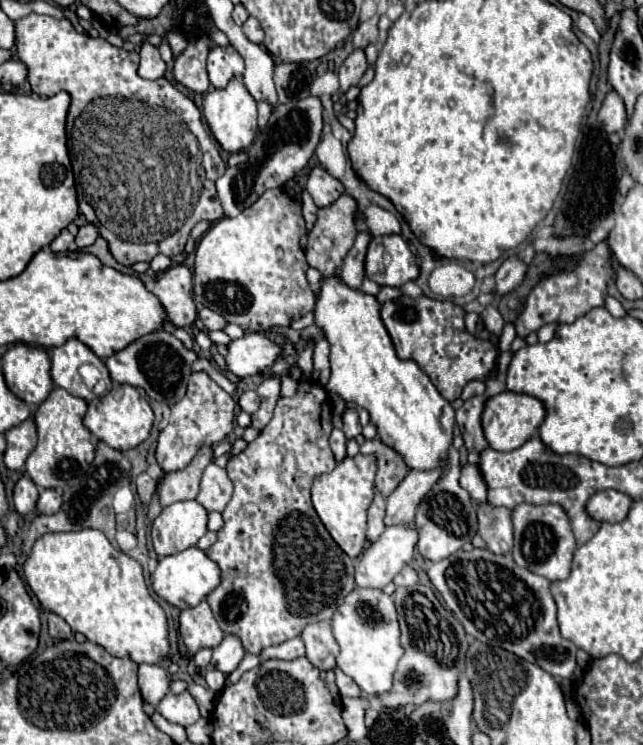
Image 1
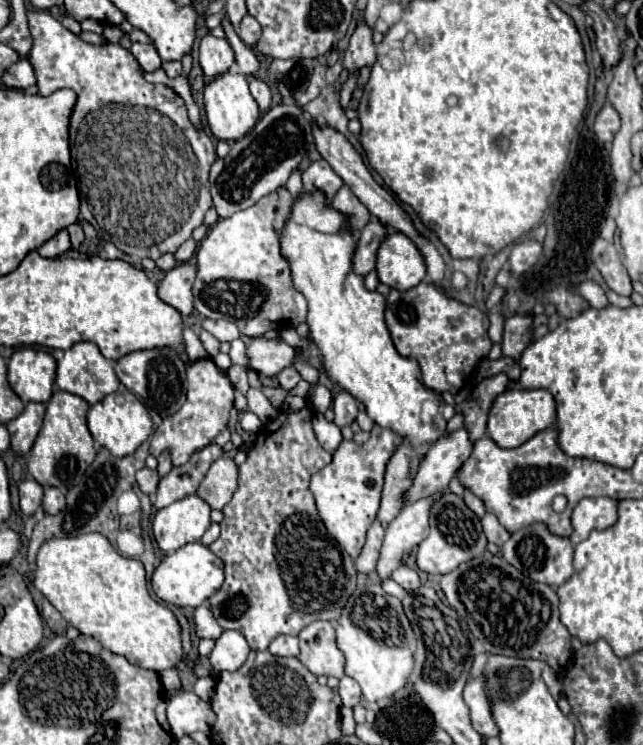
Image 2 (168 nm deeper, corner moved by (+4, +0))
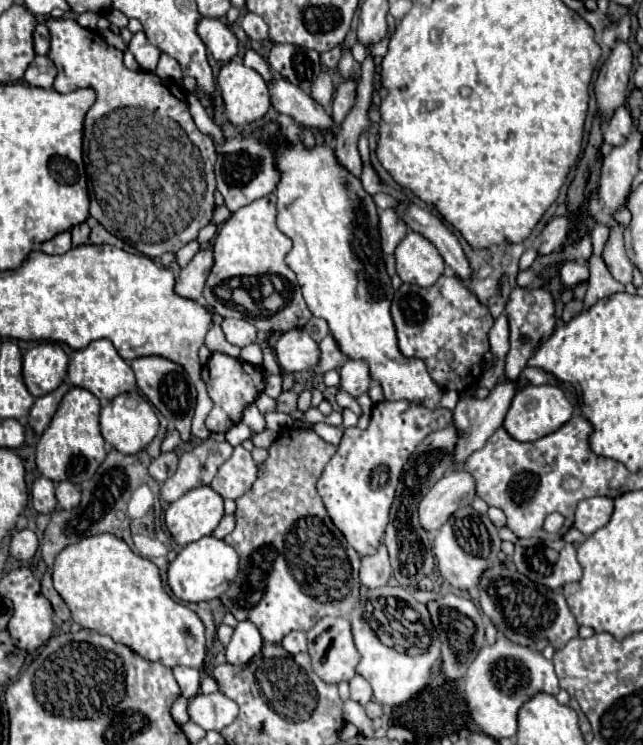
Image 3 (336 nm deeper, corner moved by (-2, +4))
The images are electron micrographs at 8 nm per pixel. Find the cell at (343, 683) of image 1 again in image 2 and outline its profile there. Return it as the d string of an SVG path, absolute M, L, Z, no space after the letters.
M342 677L338 685L338 695L342 697L342 703L348 707L356 707L360 703L360 685L352 677Z

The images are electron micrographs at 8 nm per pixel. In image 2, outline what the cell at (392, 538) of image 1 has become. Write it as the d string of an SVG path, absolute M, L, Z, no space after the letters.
M440 493L402 507L398 517L386 527L380 557L376 563L376 573L382 581L386 581L392 575L392 571L396 571L402 565L404 555L408 555L426 537L428 511L438 497Z

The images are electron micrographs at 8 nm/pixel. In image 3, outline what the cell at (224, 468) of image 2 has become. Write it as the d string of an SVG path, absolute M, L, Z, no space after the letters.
M234 447L232 457L218 469L210 487L218 491L224 499L238 499L242 497L256 481L258 467L252 455L242 447Z

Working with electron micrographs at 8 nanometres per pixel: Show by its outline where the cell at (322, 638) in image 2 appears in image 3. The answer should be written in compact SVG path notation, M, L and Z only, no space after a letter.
M322 617L306 635L308 635L308 653L312 657L314 671L324 683L338 685L340 681L350 681L356 675L356 665L360 663L360 653L354 645L348 619Z

